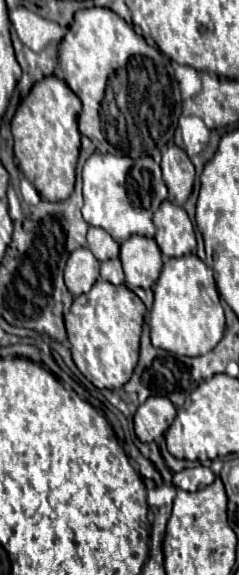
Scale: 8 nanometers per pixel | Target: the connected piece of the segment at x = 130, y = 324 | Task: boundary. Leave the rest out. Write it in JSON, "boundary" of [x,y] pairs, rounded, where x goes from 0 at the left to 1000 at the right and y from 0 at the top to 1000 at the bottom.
{"boundary":[[[414,485],[314,530],[272,548],[272,565],[322,642],[414,677],[515,673],[582,628],[582,586],[607,551],[598,523],[523,496],[481,499]]]}

